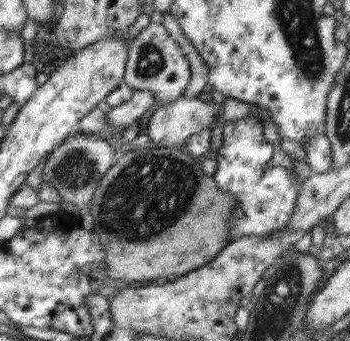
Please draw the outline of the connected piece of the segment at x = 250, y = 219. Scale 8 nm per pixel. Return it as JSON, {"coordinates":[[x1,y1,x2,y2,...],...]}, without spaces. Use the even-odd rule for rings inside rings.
{"coordinates":[[253,115,237,120,237,122,224,122,220,126,222,145,216,155,217,168,214,172,215,181,222,192,230,192,238,198,238,207,234,210,234,219,230,222,230,236,236,241,243,236,267,236,282,230,288,224,288,220,294,214,296,199,298,198,299,182,295,182,281,166,263,168,261,164,267,164,271,158,271,146,263,140,261,134,261,123,255,122]]}

